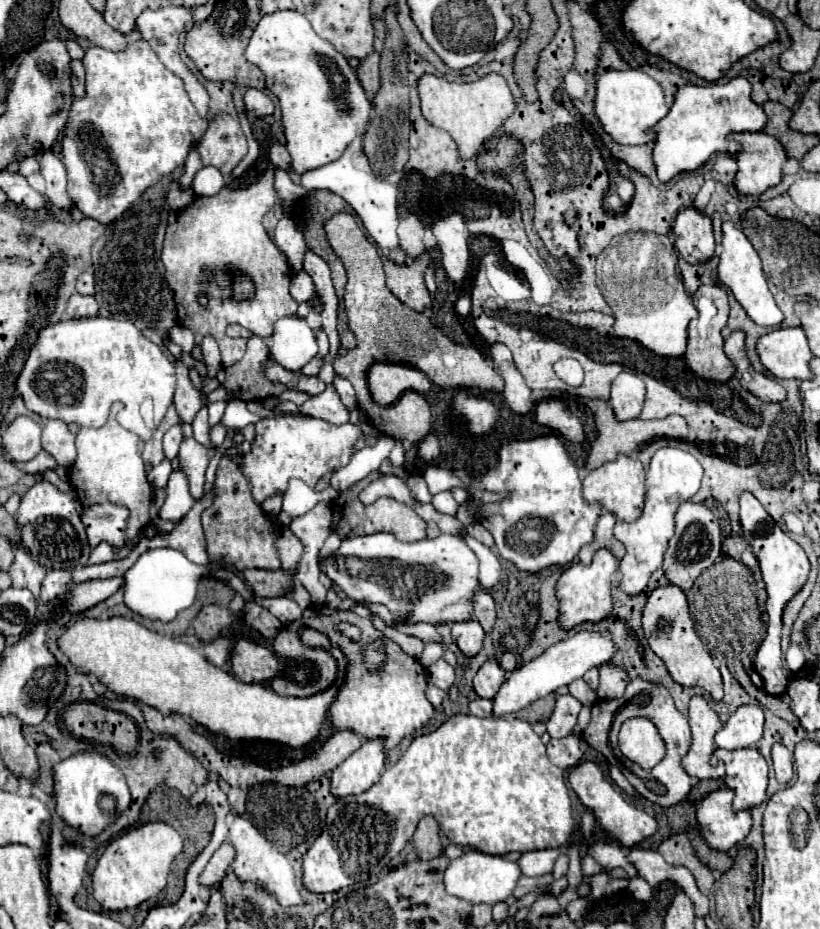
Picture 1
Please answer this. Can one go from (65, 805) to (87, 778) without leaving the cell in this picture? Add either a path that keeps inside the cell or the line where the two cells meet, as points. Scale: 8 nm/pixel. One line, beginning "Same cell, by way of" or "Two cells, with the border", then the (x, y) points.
Same cell, by way of (72, 802)

